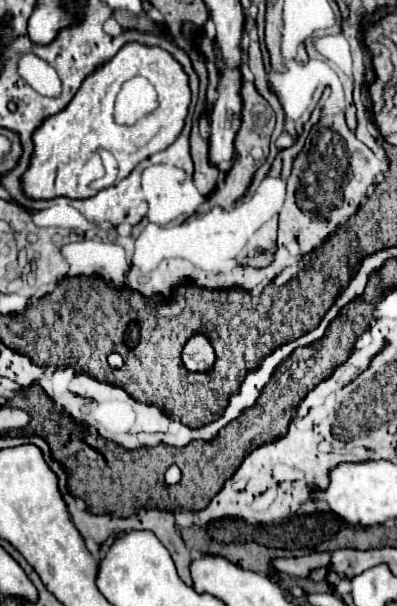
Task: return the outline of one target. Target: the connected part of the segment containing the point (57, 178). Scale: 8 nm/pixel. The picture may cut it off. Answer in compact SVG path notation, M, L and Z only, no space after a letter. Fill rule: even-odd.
M131 42L125 44L117 56L113 60L109 60L107 64L103 64L101 68L97 68L91 76L85 78L85 82L81 84L79 92L75 94L75 98L71 100L71 104L61 110L55 116L49 116L33 134L33 142L35 142L35 154L31 160L29 170L23 176L23 190L29 198L57 198L57 196L67 196L67 198L91 198L97 194L97 190L93 190L89 184L85 184L85 164L87 160L97 152L97 150L107 150L115 156L117 164L119 164L119 176L115 182L123 180L141 160L153 156L155 152L165 150L181 132L183 124L185 124L185 116L187 116L187 108L191 102L191 92L189 92L189 82L187 82L187 74L181 70L181 66L177 64L177 60L171 58L171 54L167 54L161 48L147 48L143 44ZM135 76L143 76L147 78L155 90L157 90L157 100L159 106L145 114L143 118L139 118L135 124L119 124L115 122L115 100L117 94L121 92L123 84Z

